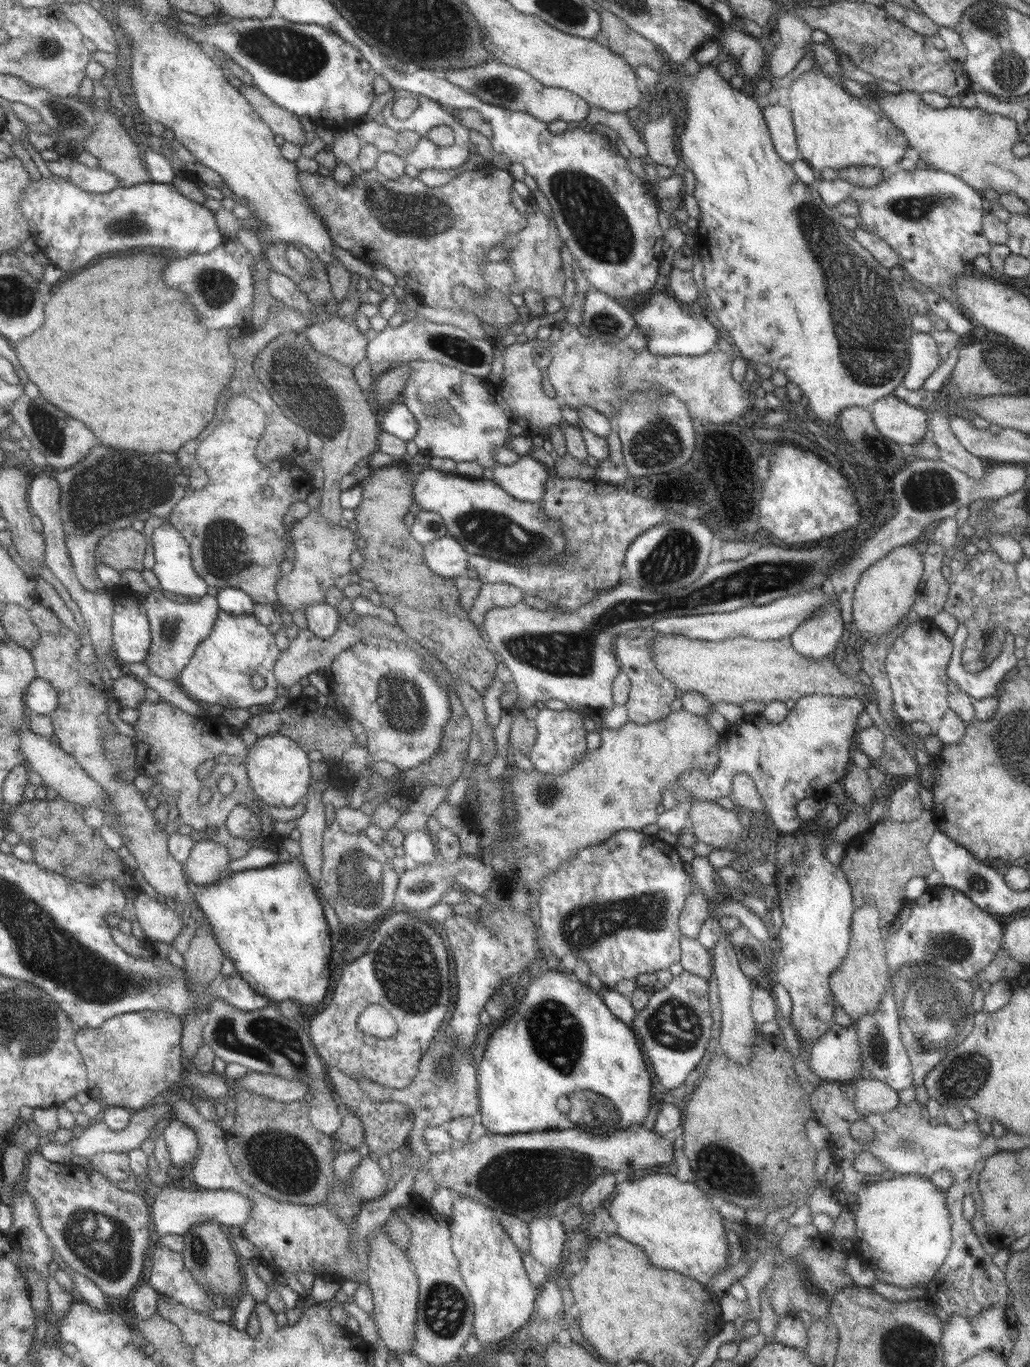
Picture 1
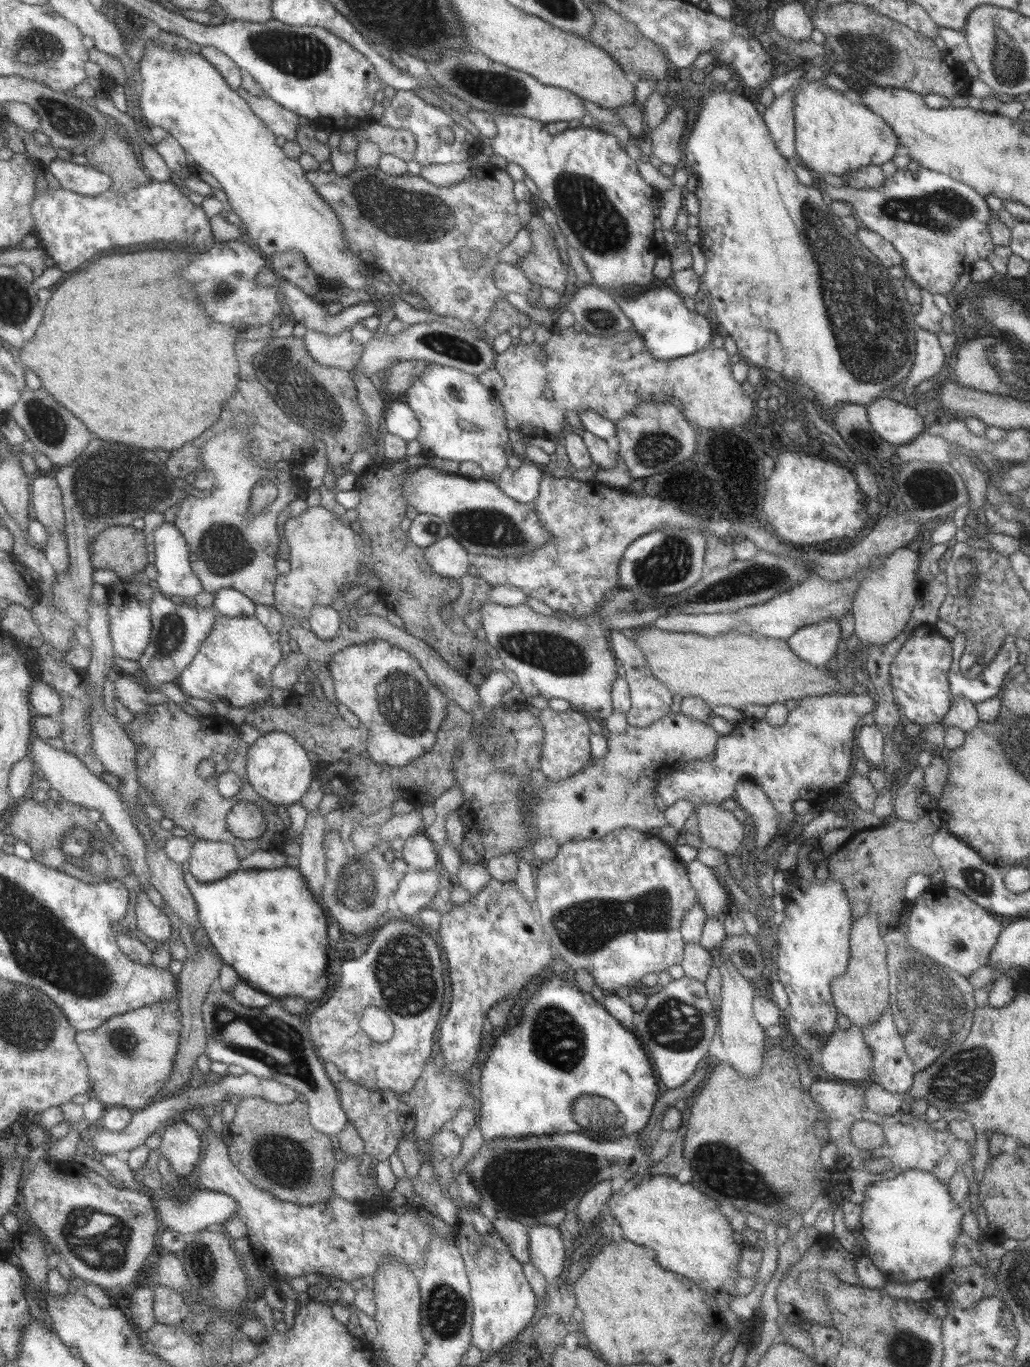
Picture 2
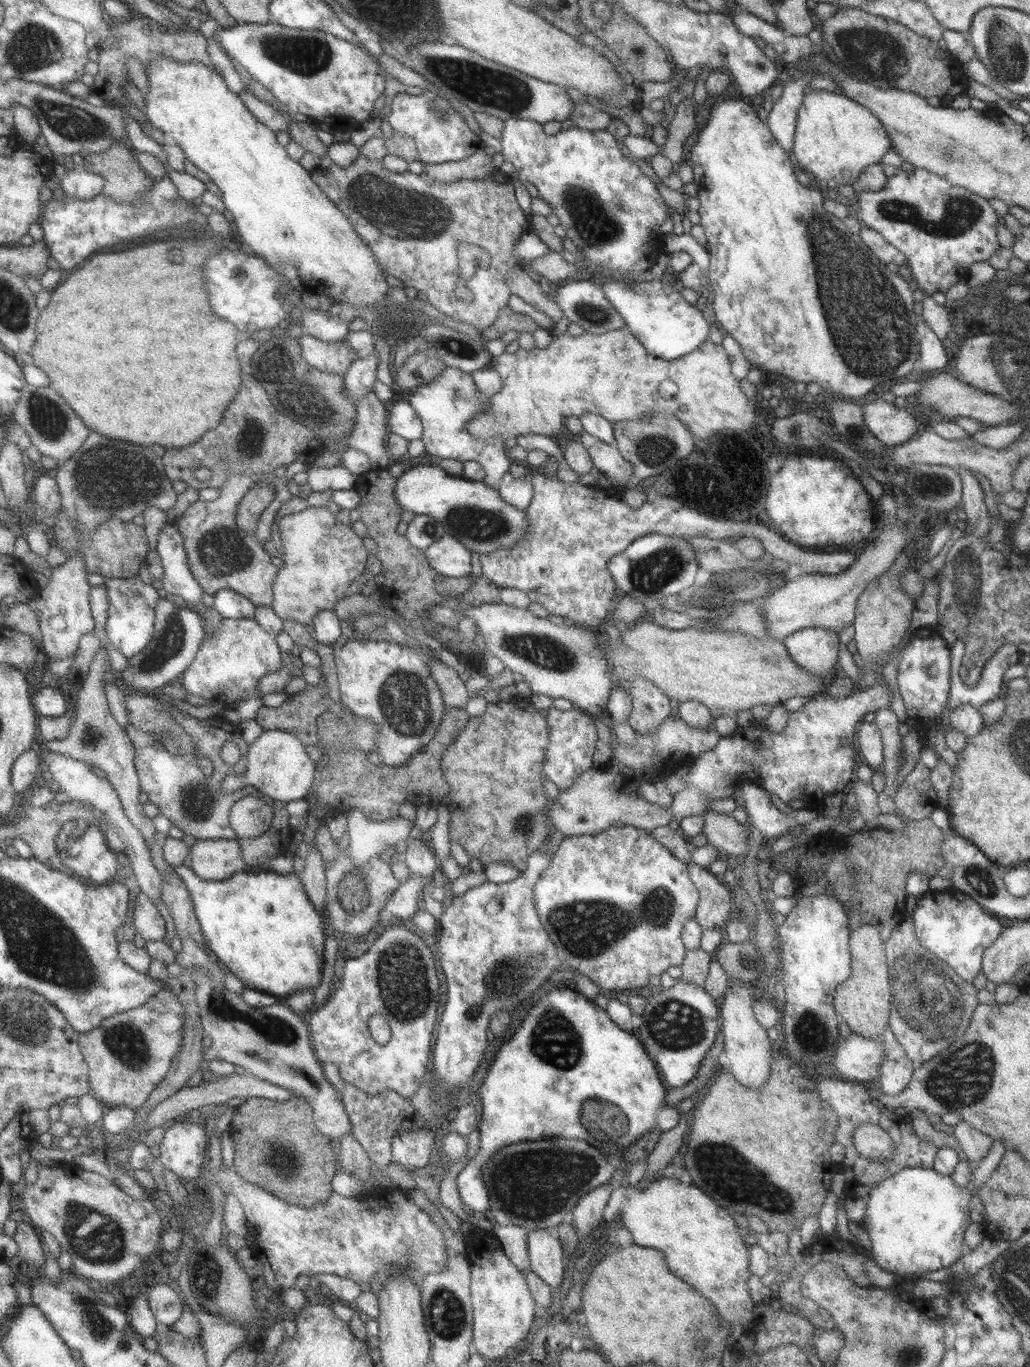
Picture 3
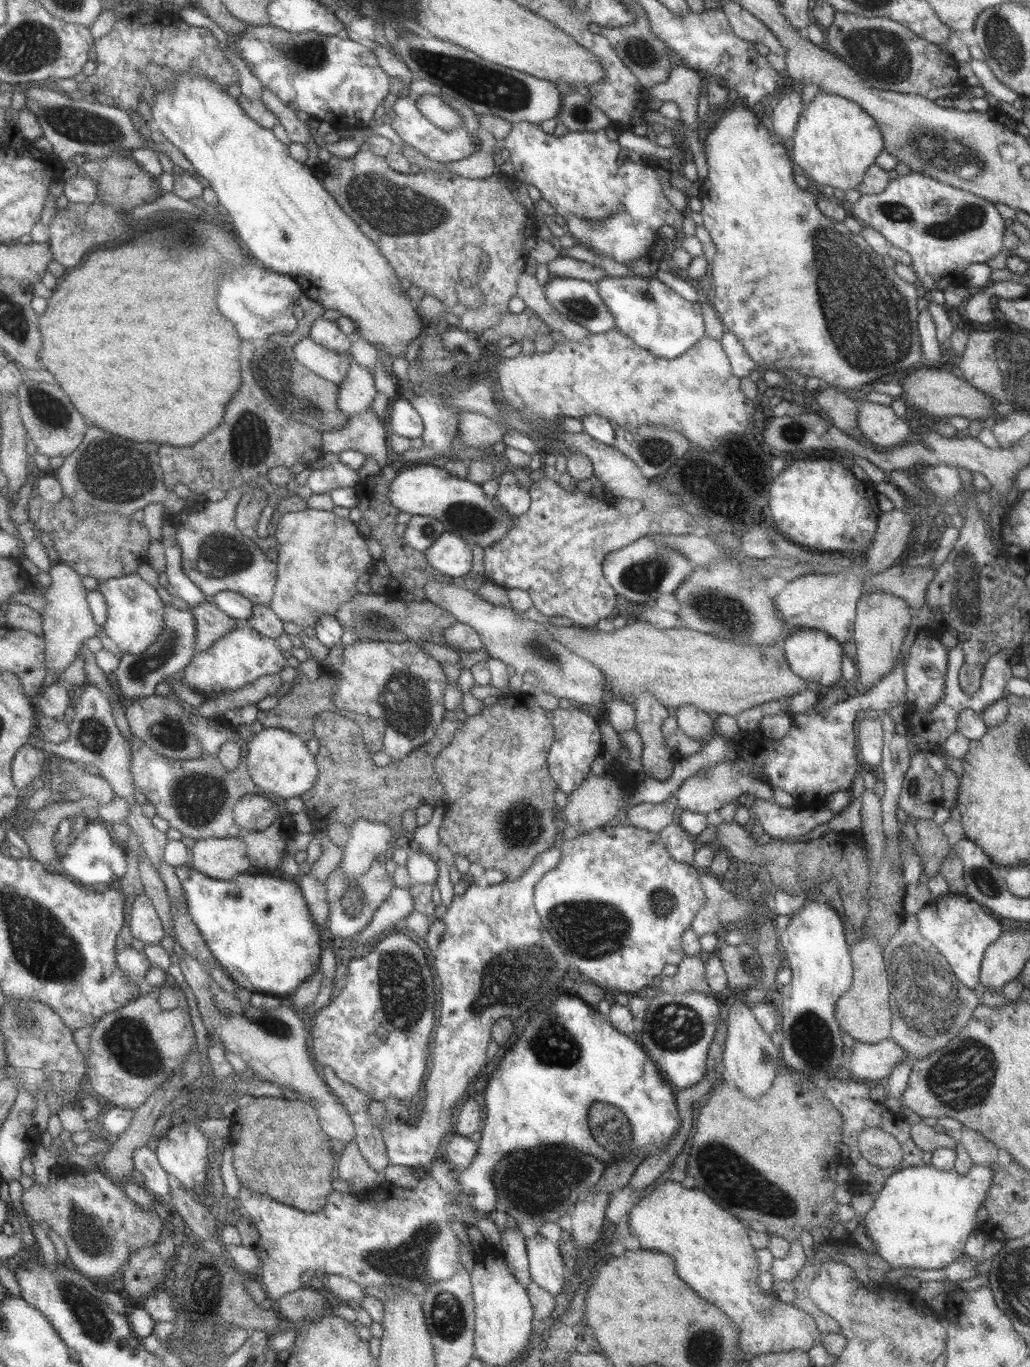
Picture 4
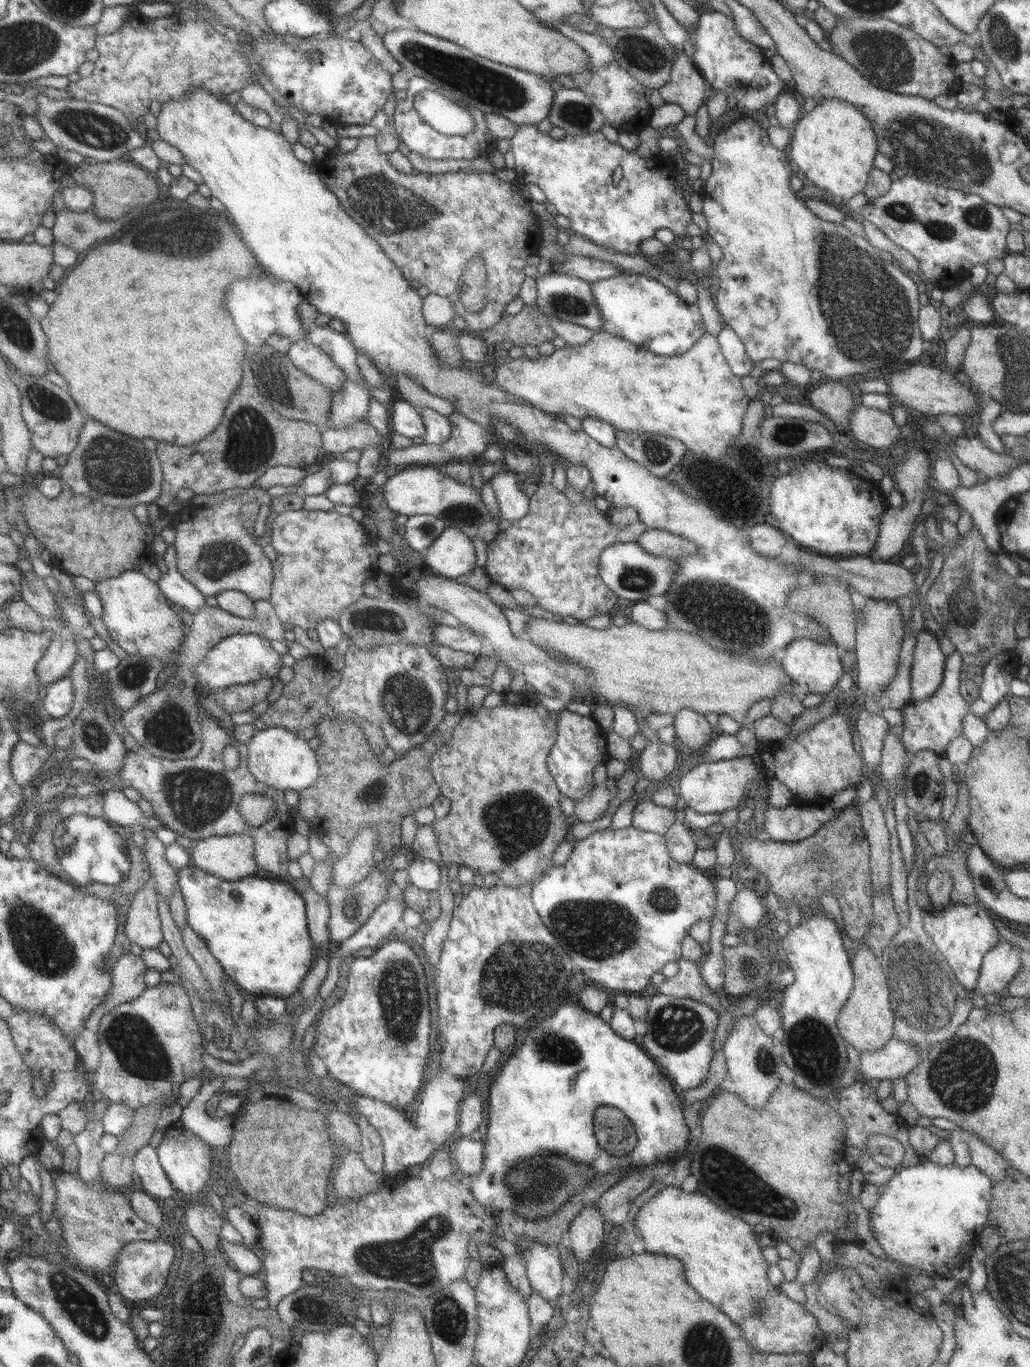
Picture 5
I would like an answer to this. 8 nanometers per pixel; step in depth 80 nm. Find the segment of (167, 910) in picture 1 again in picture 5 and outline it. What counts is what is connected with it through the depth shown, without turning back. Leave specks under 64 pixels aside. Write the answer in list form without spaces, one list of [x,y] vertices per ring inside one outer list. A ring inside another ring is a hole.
[[[151,882],[136,894],[125,925],[132,944],[143,950],[159,948],[164,940],[164,928],[160,917],[160,896]]]

